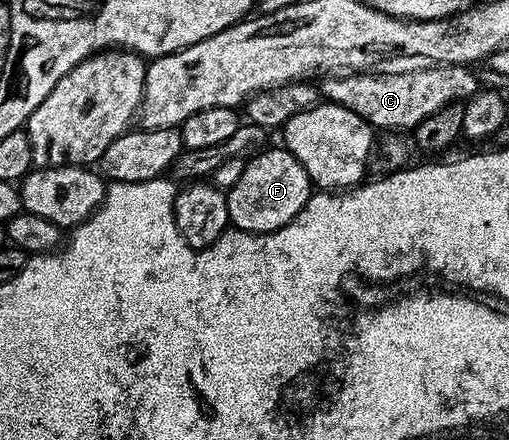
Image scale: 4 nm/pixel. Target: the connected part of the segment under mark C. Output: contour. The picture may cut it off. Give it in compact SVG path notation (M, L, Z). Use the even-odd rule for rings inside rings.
M435 64L418 66L415 72L397 74L331 74L321 81L320 92L329 103L339 104L352 114L360 114L375 130L412 130L436 110L449 104L465 102L479 92L475 69L465 64Z

